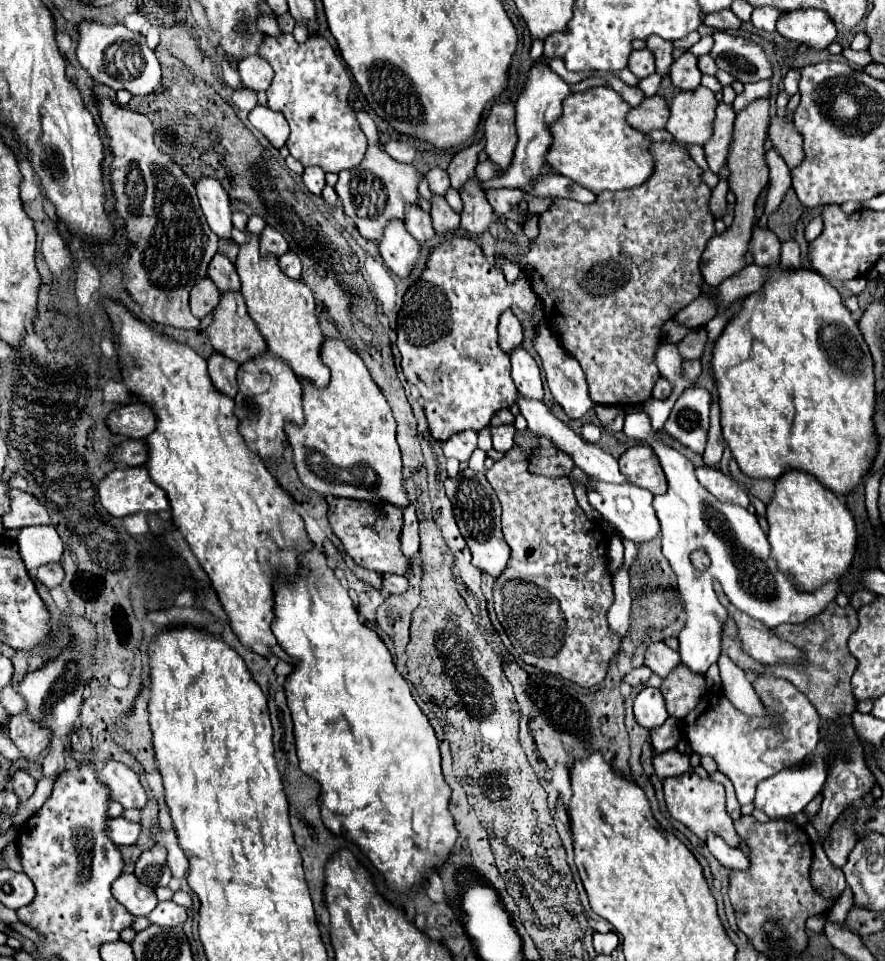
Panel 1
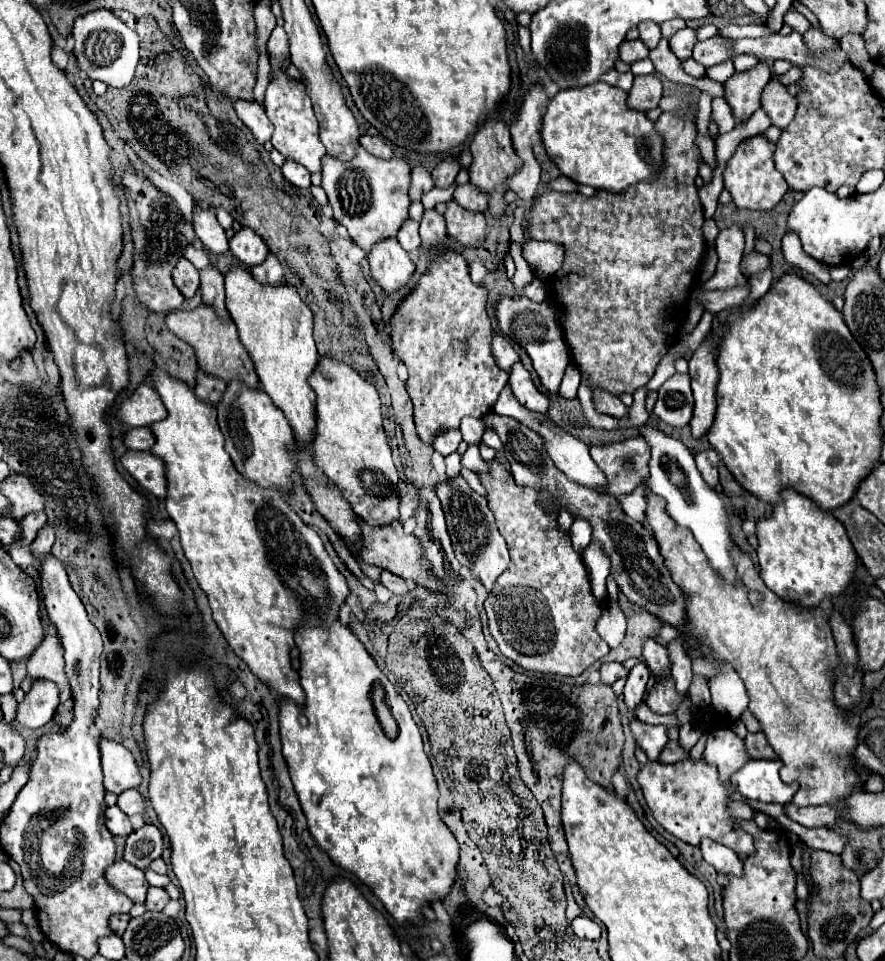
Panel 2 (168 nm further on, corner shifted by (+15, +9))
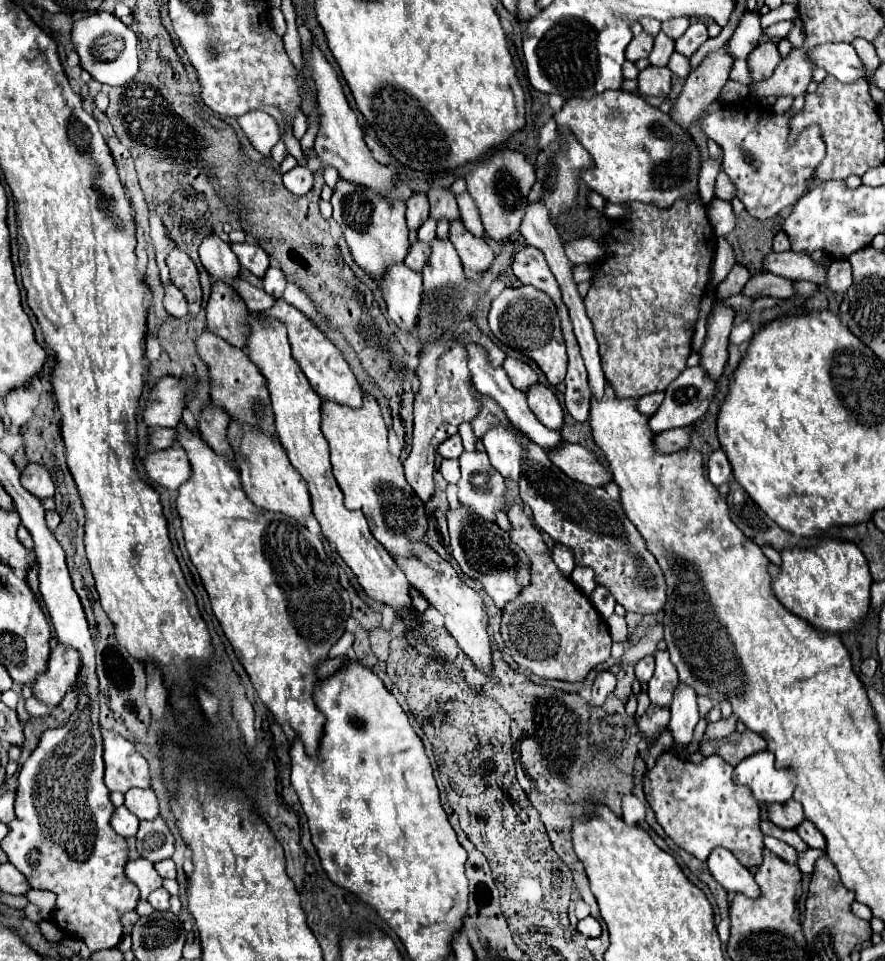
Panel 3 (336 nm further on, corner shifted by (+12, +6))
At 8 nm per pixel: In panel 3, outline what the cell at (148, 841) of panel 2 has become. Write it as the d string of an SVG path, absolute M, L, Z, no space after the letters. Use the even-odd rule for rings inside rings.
M156 815L150 821L140 821L136 835L136 847L144 859L156 863L172 857L174 853L174 835L170 833L166 819Z

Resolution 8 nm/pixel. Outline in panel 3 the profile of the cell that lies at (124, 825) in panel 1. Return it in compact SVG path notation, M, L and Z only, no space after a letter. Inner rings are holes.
M124 805L118 807L118 809L114 811L114 815L112 815L112 827L114 827L114 831L116 831L118 835L122 835L122 837L132 837L132 835L136 835L138 823L140 823L140 819L138 819L134 813L130 813Z

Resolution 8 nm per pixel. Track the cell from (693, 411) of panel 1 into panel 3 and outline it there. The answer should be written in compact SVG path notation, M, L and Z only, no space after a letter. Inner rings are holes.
M696 365L696 367L688 367L676 381L672 381L666 389L666 399L664 403L660 405L660 409L656 411L656 415L650 417L650 427L652 431L656 433L662 433L666 429L672 429L672 427L686 427L686 425L692 425L694 421L698 421L708 405L712 403L712 397L716 395L716 381L710 379L710 375L706 375L706 371Z

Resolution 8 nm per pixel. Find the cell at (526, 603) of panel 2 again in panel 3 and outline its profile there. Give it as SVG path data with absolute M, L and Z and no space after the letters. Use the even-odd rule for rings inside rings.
M508 505L512 523L510 539L520 545L532 563L530 587L510 601L502 611L502 637L512 659L544 679L584 681L590 669L610 657L612 639L606 621L598 615L590 599L554 565L540 531L524 515L520 505Z

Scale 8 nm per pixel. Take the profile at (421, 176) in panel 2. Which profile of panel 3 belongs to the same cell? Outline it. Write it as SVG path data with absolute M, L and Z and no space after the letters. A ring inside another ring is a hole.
M414 193L406 201L406 223L408 229L418 229L428 219L428 199L424 193Z

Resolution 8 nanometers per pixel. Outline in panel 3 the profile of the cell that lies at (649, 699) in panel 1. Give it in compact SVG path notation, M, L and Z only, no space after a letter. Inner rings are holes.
M646 655L636 663L636 679L640 683L646 683L654 673L654 655Z

